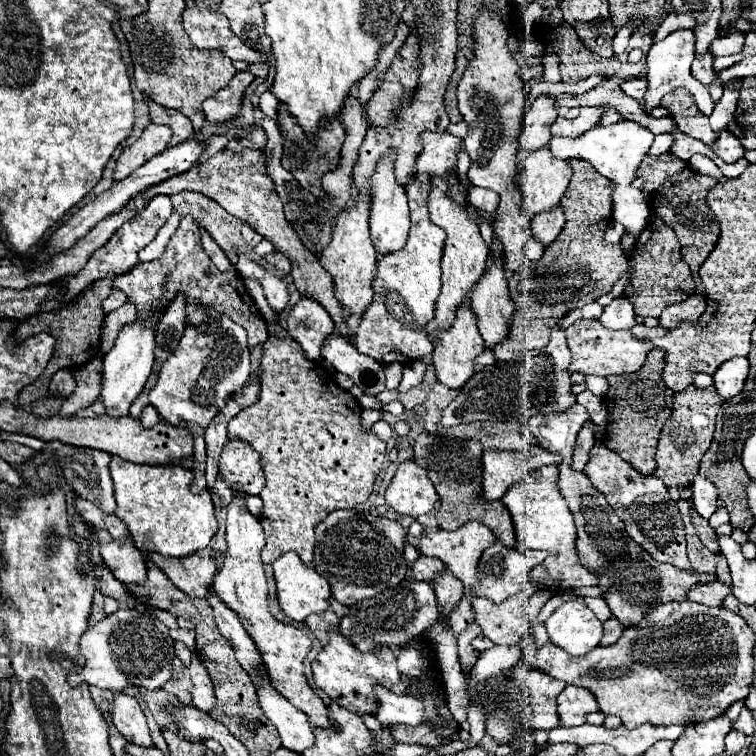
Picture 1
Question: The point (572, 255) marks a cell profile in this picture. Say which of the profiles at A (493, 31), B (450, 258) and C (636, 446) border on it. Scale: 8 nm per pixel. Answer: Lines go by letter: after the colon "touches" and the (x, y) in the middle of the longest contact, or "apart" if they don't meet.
A: touches (519, 269)
B: apart
C: apart

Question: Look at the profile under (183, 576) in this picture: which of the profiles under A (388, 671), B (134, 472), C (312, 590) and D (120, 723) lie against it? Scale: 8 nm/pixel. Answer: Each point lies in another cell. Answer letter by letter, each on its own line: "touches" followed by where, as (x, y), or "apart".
A: apart
B: touches (171, 556)
C: apart
D: apart

